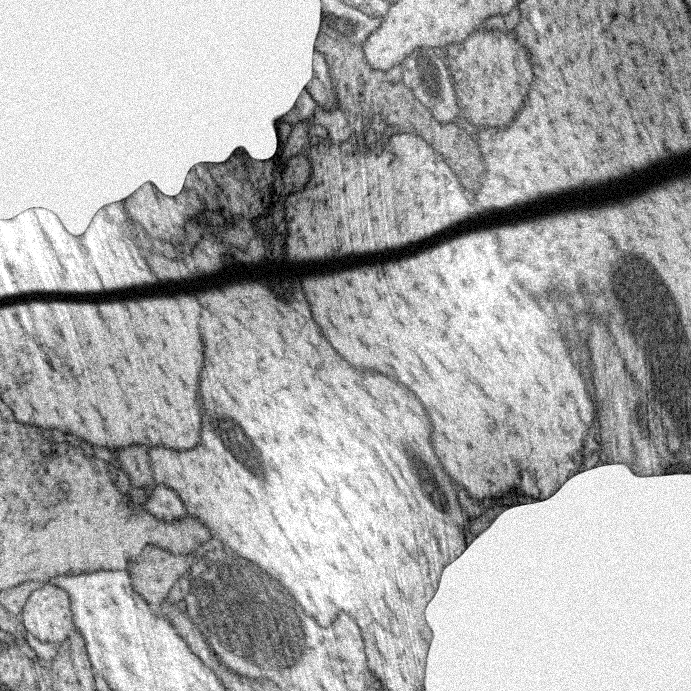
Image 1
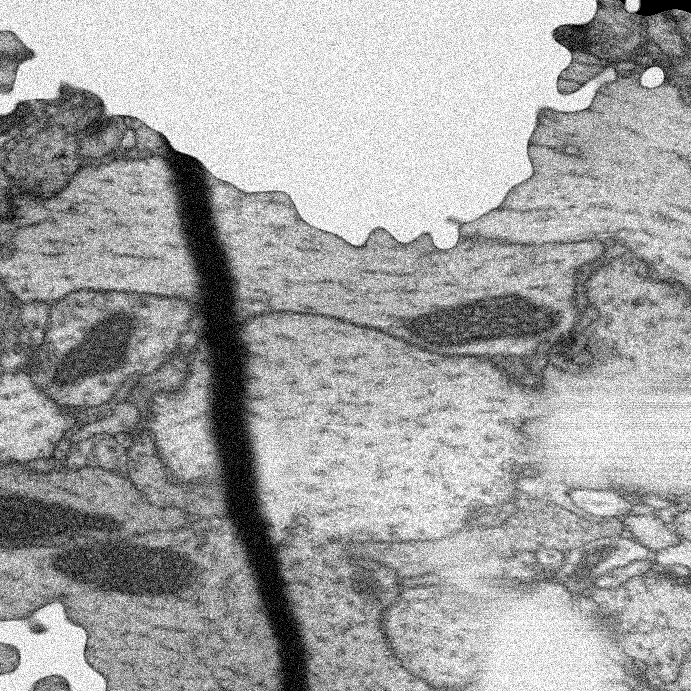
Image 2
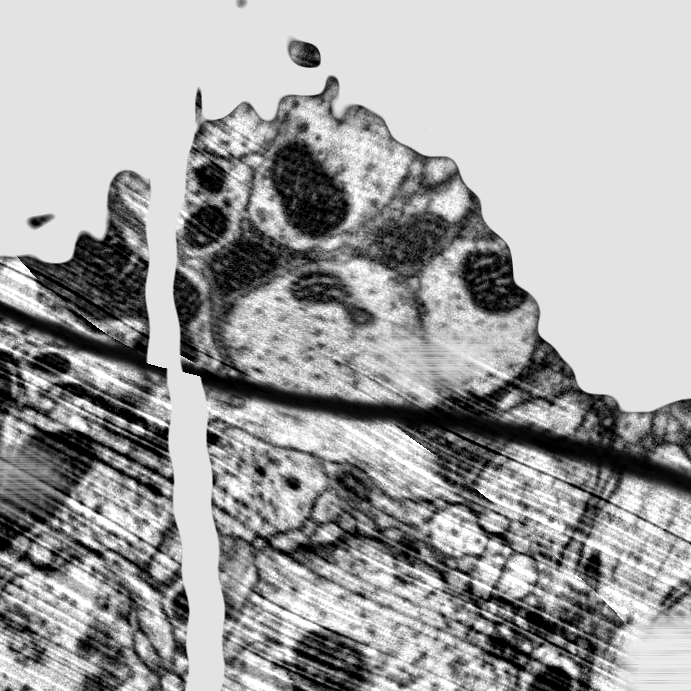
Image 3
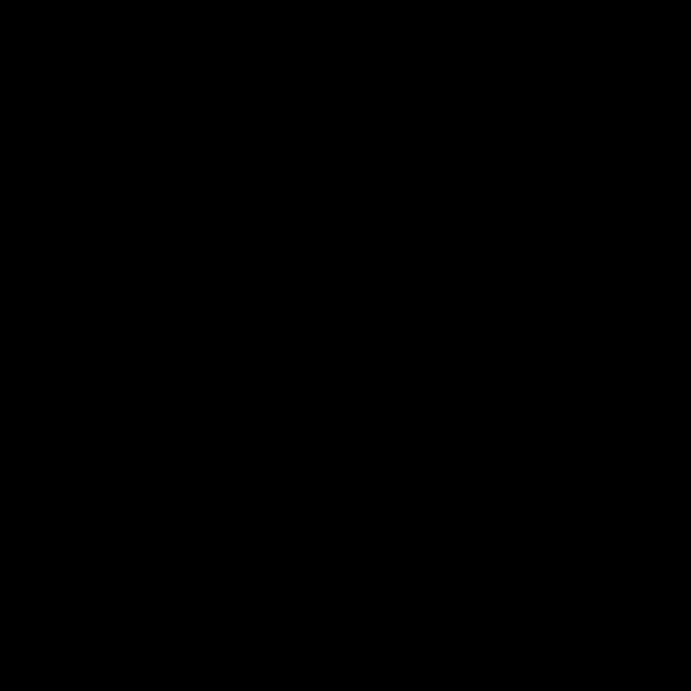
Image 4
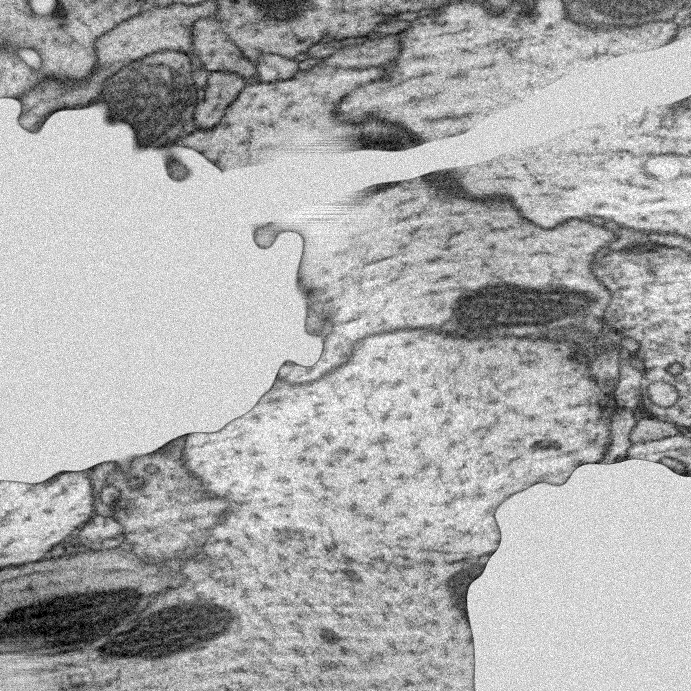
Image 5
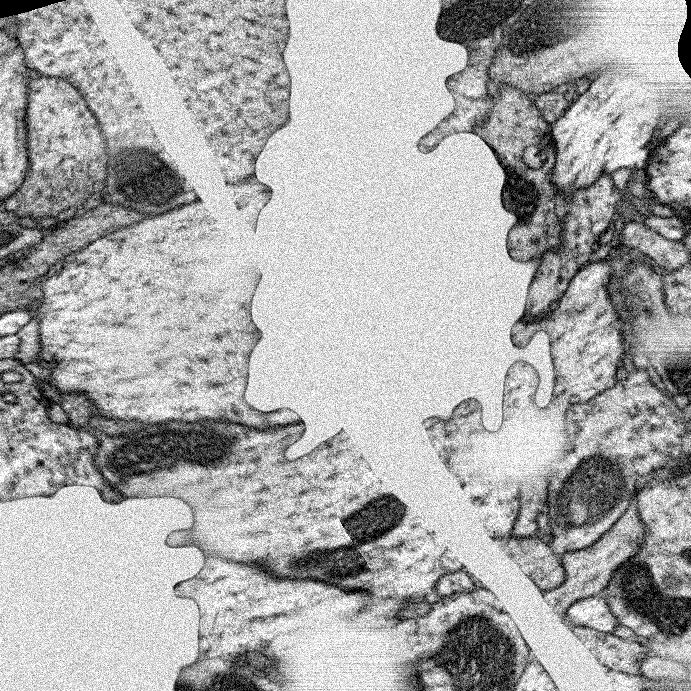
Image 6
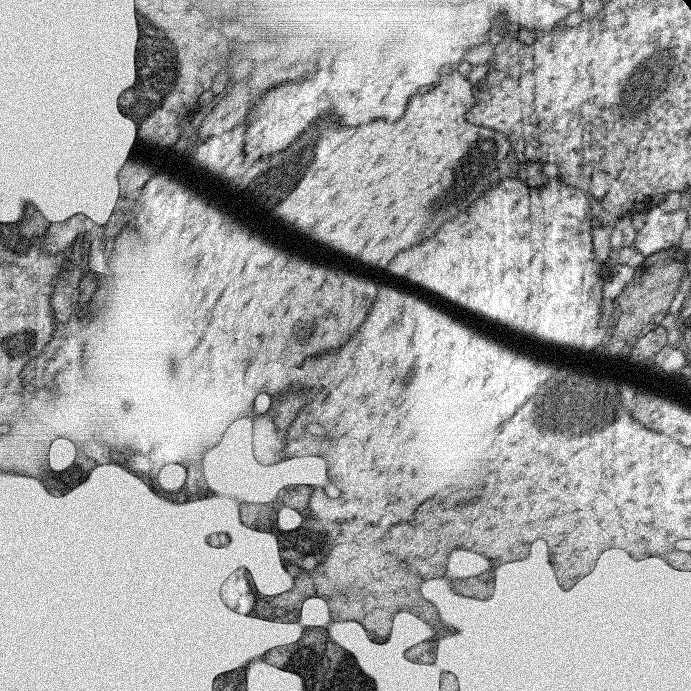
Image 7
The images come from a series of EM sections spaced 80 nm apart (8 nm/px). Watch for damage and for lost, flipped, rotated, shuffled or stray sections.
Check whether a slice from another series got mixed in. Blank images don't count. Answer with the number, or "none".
3

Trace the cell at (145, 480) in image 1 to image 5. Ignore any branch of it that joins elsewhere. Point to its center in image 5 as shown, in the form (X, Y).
(378, 52)

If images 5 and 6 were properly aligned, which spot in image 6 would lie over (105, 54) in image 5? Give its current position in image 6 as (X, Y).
(644, 525)

